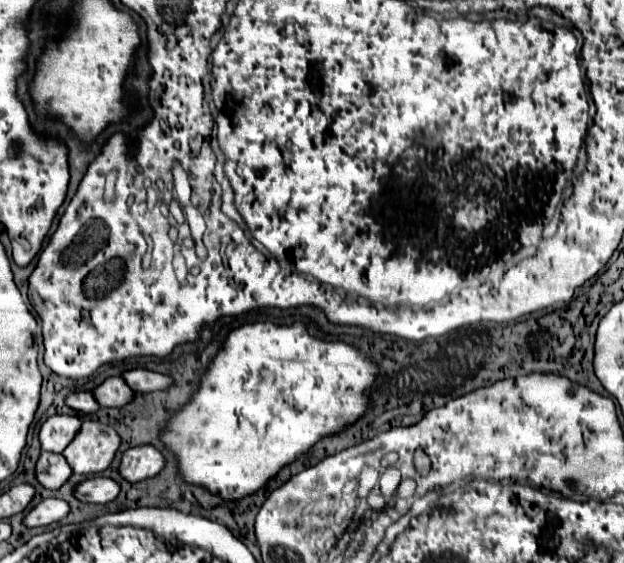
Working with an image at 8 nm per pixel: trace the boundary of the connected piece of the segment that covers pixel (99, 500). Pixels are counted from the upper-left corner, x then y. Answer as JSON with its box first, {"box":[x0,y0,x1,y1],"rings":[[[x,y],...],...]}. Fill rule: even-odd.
{"box":[74,476,120,504],"rings":[[[92,476],[82,480],[74,488],[74,498],[88,504],[106,504],[106,502],[112,502],[118,496],[118,492],[120,492],[120,486],[112,478]]]}

